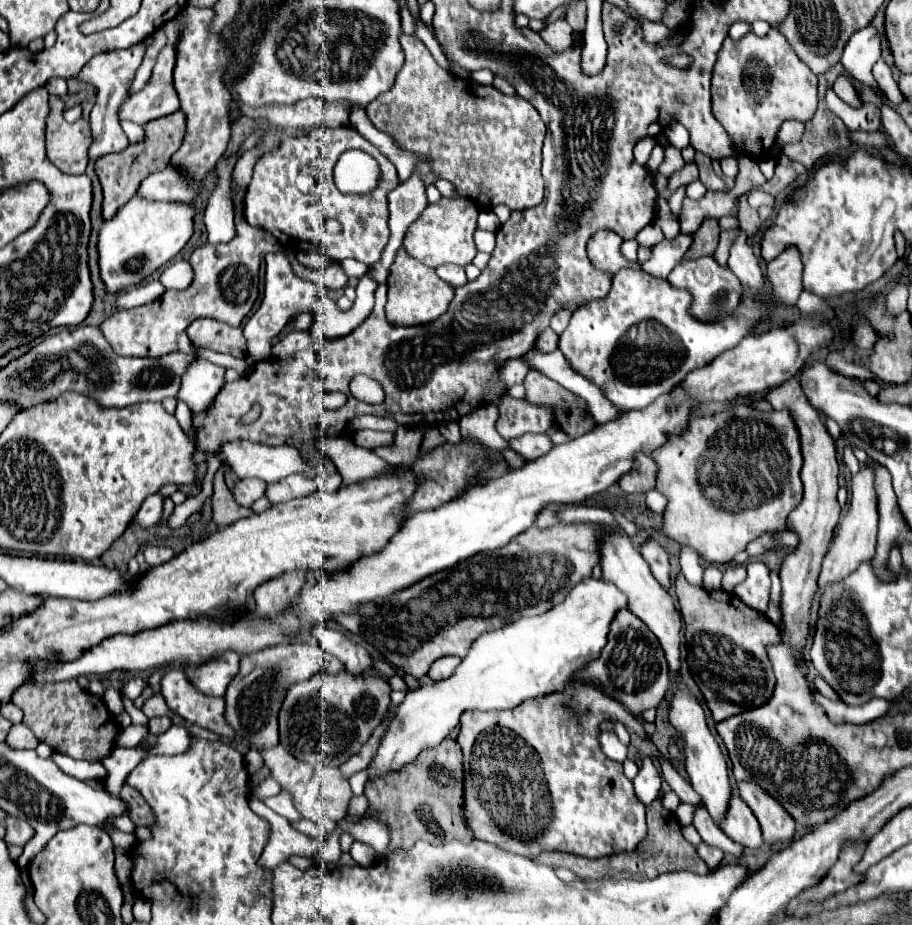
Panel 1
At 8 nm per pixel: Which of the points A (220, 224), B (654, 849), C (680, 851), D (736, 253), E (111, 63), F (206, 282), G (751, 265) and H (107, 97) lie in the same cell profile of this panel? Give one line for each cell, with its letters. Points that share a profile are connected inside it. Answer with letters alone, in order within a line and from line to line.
A
B C
D G
E H
F

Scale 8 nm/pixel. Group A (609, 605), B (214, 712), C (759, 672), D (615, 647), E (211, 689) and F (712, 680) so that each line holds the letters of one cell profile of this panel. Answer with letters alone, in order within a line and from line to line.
A
B
C F
D
E

